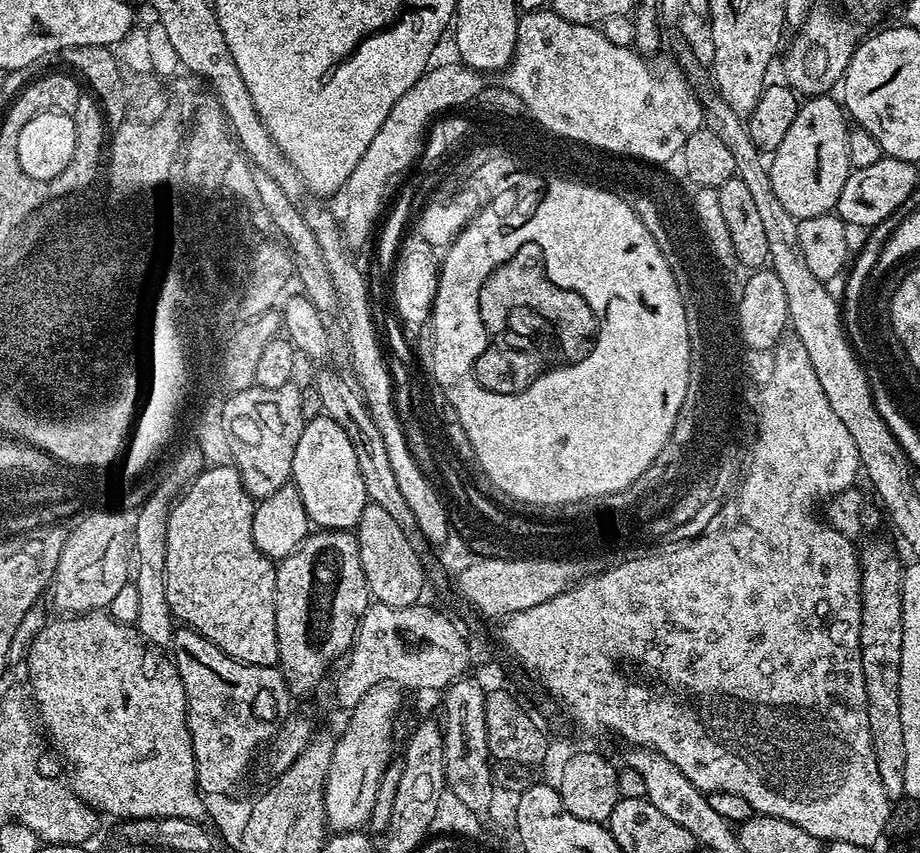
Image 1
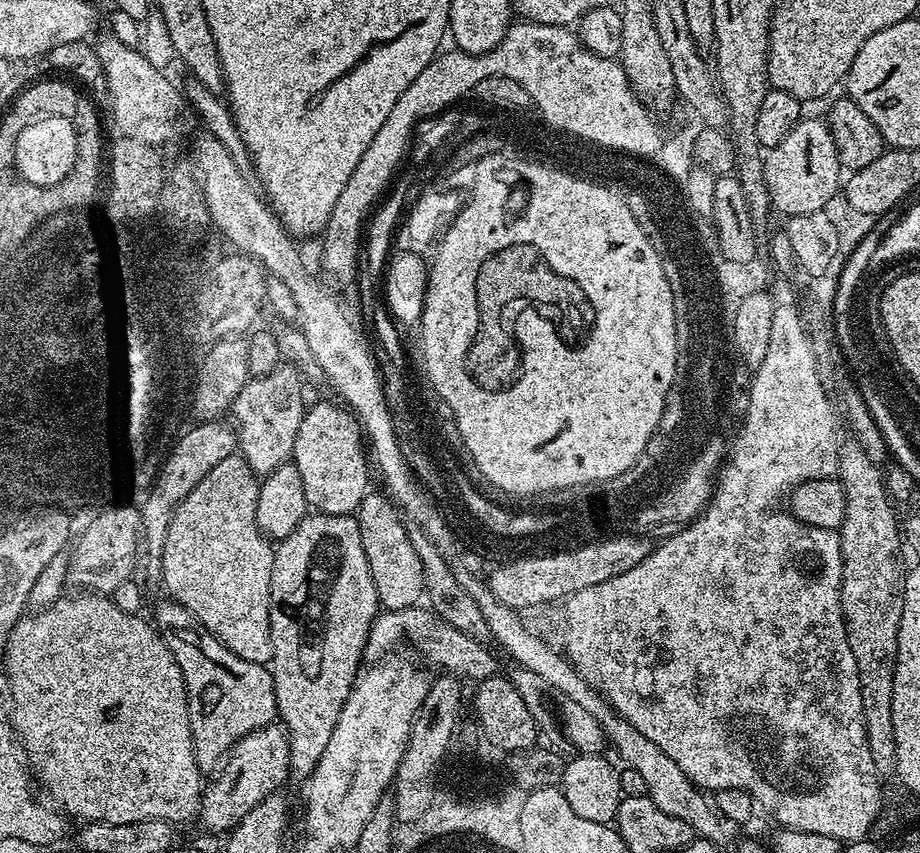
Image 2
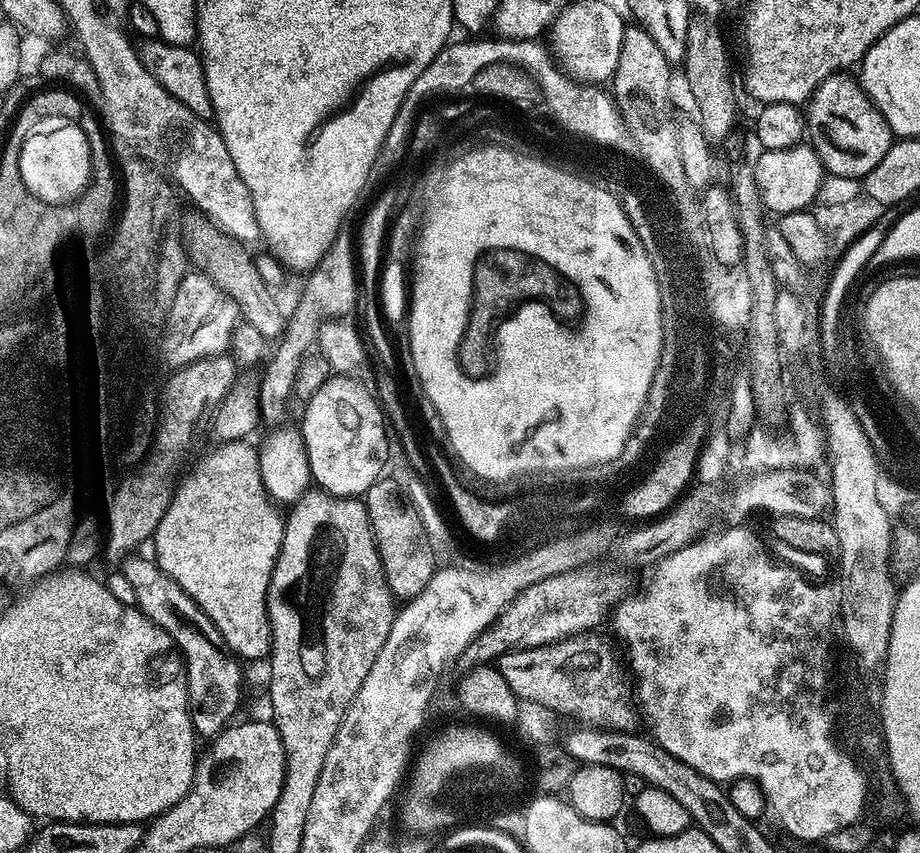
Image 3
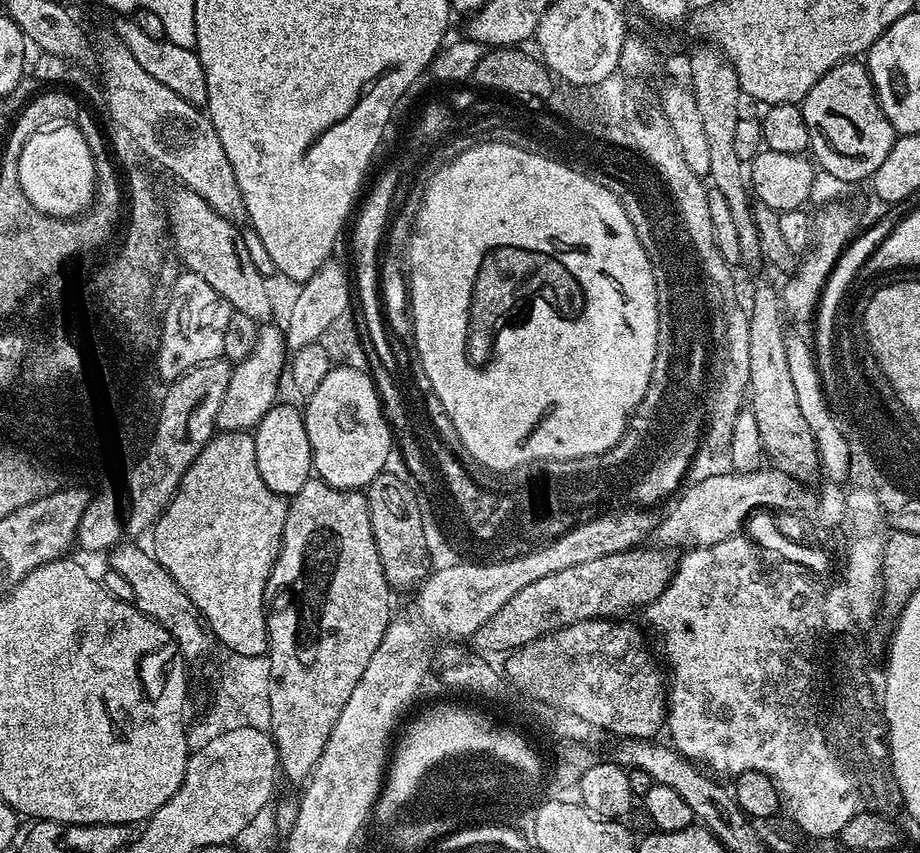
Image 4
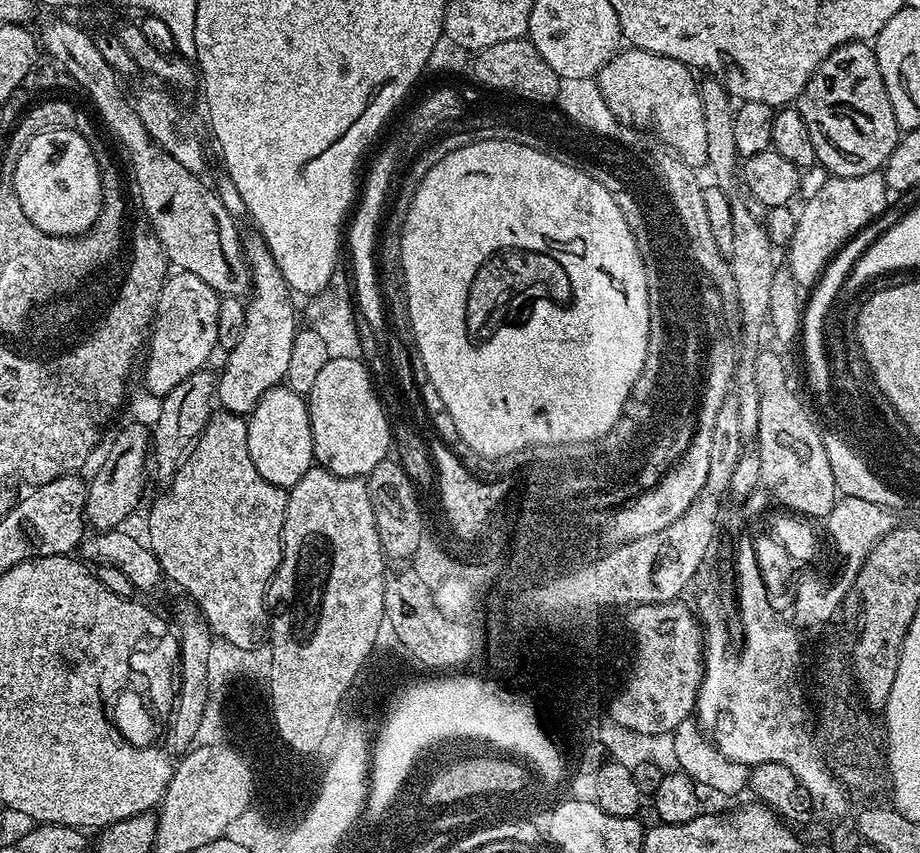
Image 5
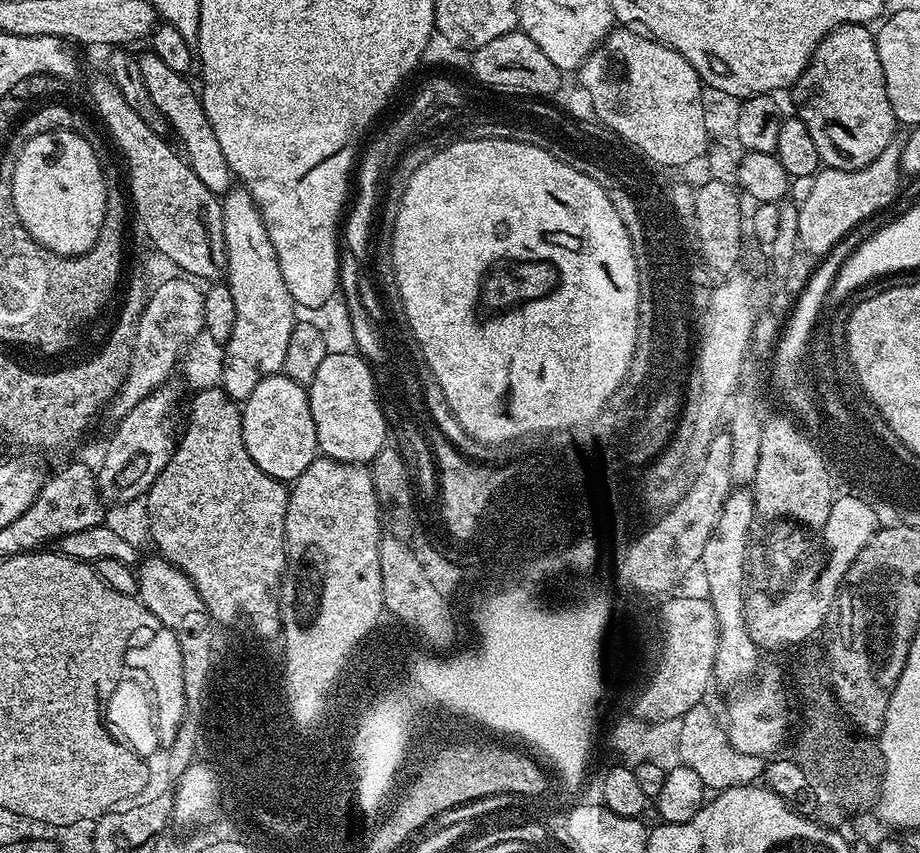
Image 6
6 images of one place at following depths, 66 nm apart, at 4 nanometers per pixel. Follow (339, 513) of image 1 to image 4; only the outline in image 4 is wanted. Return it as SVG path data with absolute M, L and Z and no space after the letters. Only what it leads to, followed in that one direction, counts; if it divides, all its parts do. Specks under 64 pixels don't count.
M333 366L318 390L314 390L314 394L307 397L305 404L308 405L303 405L302 411L315 475L335 488L367 489L368 483L379 472L385 471L387 456L394 450L392 427L384 416L379 394L369 373L363 367Z

